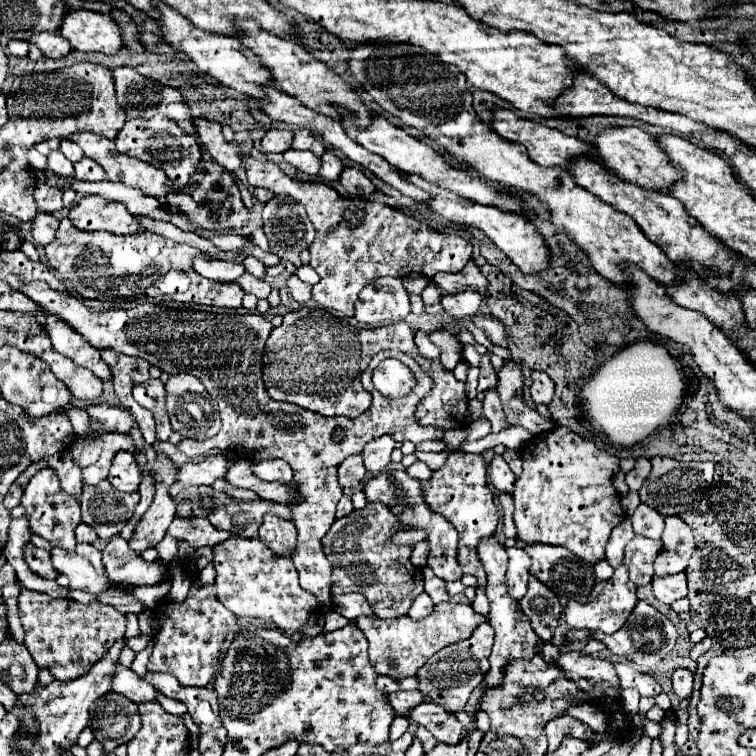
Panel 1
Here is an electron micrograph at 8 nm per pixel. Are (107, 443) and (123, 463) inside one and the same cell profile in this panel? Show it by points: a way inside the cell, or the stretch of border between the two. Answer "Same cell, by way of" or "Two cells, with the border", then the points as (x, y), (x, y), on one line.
Two cells, with the border (107, 479), (115, 455), (121, 451), (133, 453)

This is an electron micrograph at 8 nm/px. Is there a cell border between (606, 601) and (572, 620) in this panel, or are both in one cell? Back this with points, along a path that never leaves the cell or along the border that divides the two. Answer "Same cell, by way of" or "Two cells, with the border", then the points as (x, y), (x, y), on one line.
Same cell, by way of (591, 613)

